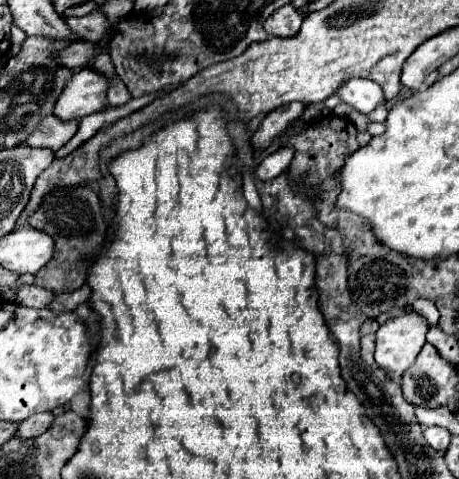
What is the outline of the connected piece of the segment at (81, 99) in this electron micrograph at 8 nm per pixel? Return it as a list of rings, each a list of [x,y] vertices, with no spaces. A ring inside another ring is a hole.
[[[81,69],[75,73],[67,87],[61,91],[53,115],[59,121],[73,121],[85,115],[97,113],[107,103],[107,83],[103,83],[103,75],[95,75],[95,71]]]

